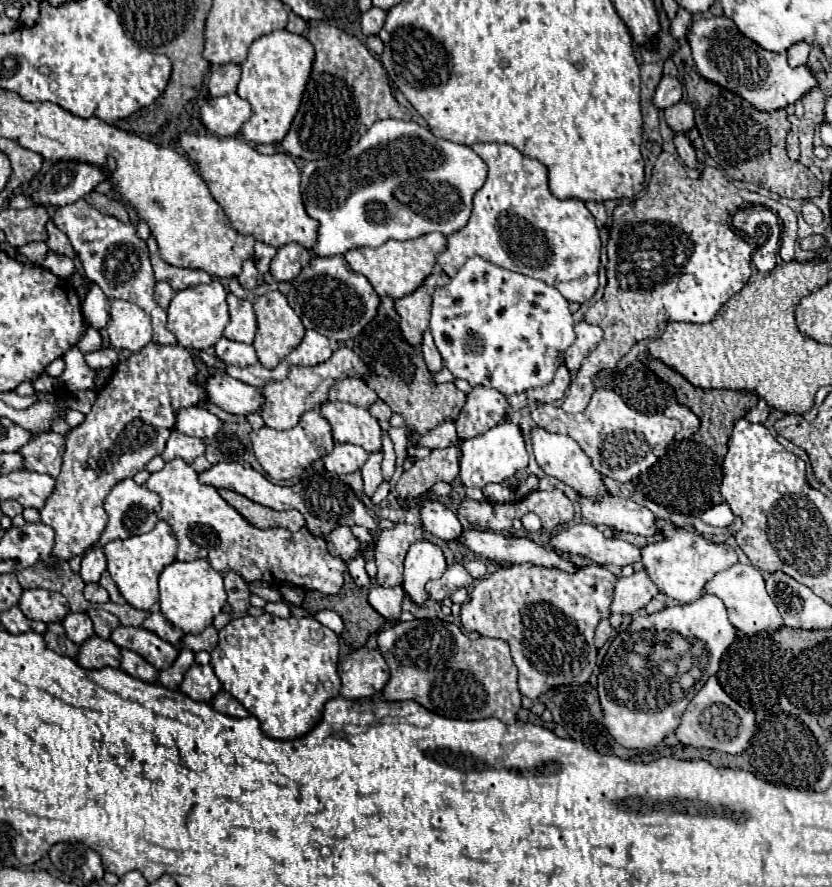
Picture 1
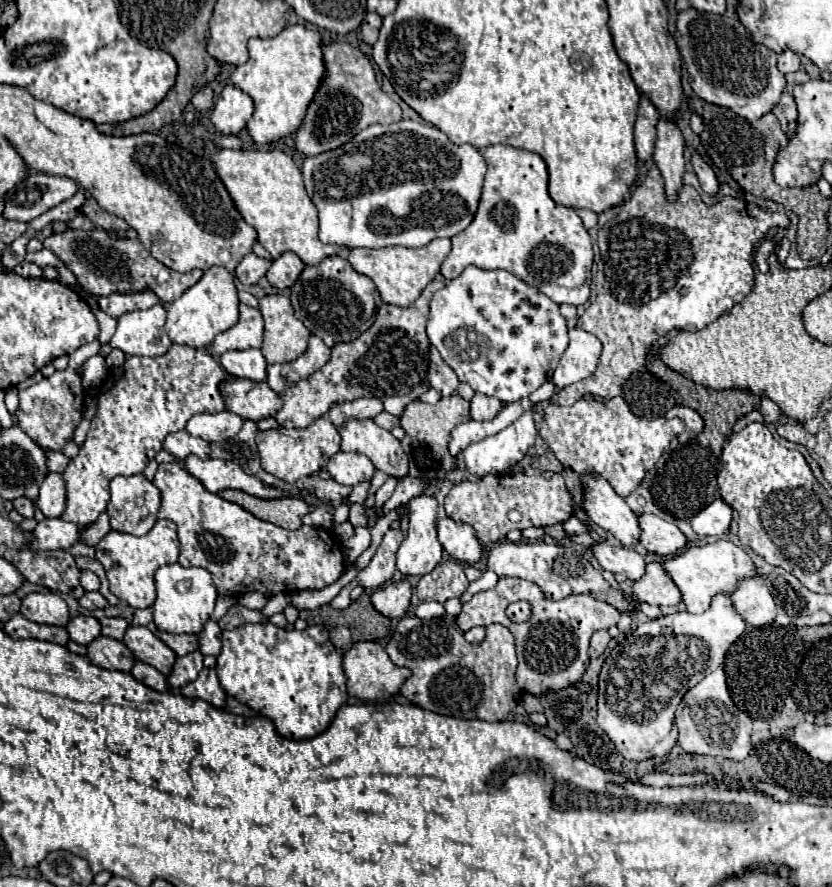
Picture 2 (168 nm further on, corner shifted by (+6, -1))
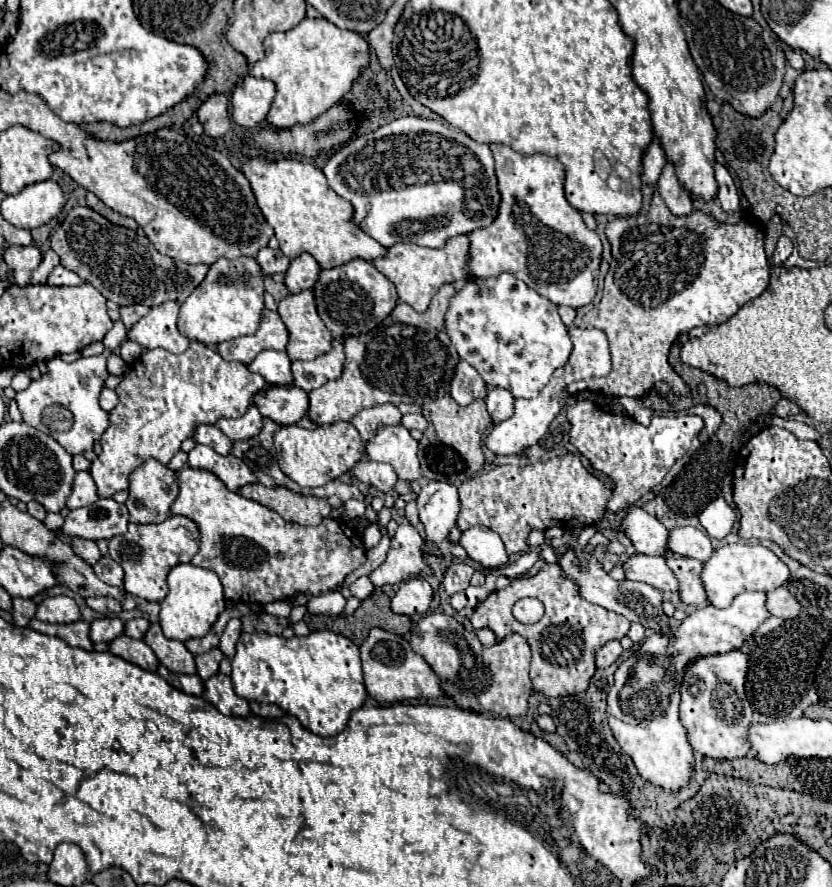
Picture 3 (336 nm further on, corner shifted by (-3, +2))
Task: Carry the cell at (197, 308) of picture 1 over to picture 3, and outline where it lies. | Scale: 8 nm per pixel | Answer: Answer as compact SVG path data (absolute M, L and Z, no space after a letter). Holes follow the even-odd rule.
M241 257L235 261L219 259L209 267L203 283L181 303L177 321L179 333L205 345L219 345L241 335L251 335L259 327L263 293L263 275L253 257Z

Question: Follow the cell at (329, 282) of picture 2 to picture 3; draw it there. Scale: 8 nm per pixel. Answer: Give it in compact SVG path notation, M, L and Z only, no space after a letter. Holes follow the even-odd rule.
M351 259L349 263L343 263L339 267L321 269L319 279L313 287L313 295L317 313L335 339L363 335L375 329L397 305L395 285L369 261L363 259Z

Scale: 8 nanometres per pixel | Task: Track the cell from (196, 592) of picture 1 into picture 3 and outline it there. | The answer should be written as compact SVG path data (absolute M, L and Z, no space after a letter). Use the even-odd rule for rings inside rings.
M179 563L169 571L167 585L169 585L169 593L161 601L161 627L165 637L177 641L203 637L217 621L219 613L225 609L223 587L217 573L211 569L195 567L191 563Z

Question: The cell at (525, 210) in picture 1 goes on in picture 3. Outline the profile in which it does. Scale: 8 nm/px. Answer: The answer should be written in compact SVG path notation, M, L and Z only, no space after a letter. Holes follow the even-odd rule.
M493 143L491 151L495 157L495 175L499 181L501 203L499 203L499 213L489 227L475 229L467 235L471 241L467 257L469 275L493 277L507 271L525 281L539 295L551 299L555 305L569 305L575 309L589 305L597 293L601 239L595 231L585 227L581 213L567 203L563 193L563 181L565 181L563 165L555 157L549 157L545 153L519 155L509 145L501 143Z

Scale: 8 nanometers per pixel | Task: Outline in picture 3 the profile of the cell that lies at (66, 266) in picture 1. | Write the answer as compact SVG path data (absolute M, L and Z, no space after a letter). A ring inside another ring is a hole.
M35 245L29 247L9 247L5 253L7 265L13 269L17 285L27 285L31 271L41 263L41 251Z

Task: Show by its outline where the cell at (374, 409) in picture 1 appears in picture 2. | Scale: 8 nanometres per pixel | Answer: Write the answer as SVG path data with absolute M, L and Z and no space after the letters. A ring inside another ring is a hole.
M380 412L380 414L374 418L374 422L376 422L378 426L386 428L386 430L392 430L394 426L400 426L400 418L394 416L394 414L388 414L388 412Z

